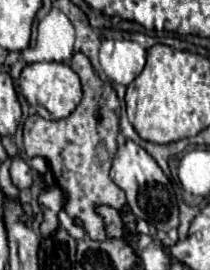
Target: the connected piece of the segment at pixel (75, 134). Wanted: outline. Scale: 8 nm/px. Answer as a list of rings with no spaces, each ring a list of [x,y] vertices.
[[[82,52],[74,54],[70,66],[82,80],[82,102],[68,118],[62,120],[44,120],[38,114],[28,116],[24,120],[24,148],[28,158],[46,158],[58,186],[66,196],[64,210],[68,212],[68,216],[80,218],[92,240],[106,240],[108,236],[104,230],[104,222],[96,214],[94,206],[108,204],[116,210],[122,210],[122,206],[126,204],[124,192],[108,176],[120,130],[120,102],[112,84],[106,84],[98,78],[90,60]]]

